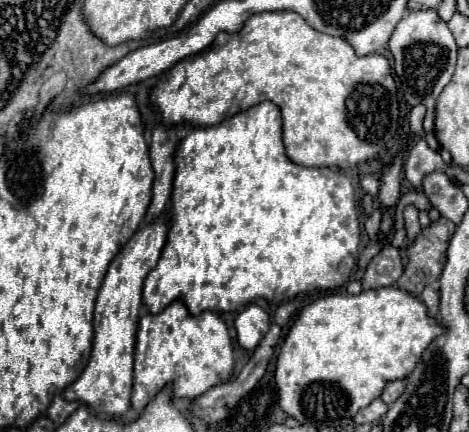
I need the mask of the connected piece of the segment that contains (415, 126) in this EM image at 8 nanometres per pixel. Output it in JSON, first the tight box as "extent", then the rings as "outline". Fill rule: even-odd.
{"extent":[409,104,426,137],"outline":[[[419,104],[412,108],[409,122],[410,131],[417,137],[424,137],[425,131],[423,129],[423,119],[426,113],[426,107],[423,104]]]}

